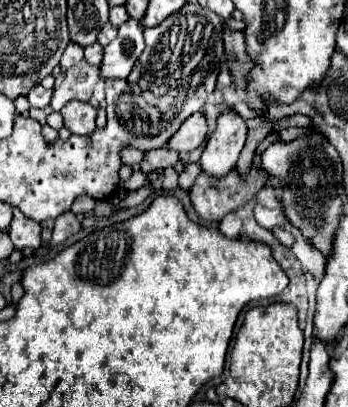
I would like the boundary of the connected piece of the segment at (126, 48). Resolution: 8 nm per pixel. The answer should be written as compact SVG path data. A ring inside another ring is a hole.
M134 18L118 26L118 36L104 48L104 62L100 66L102 78L124 78L130 74L132 64L136 64L144 50L142 30L144 26Z

